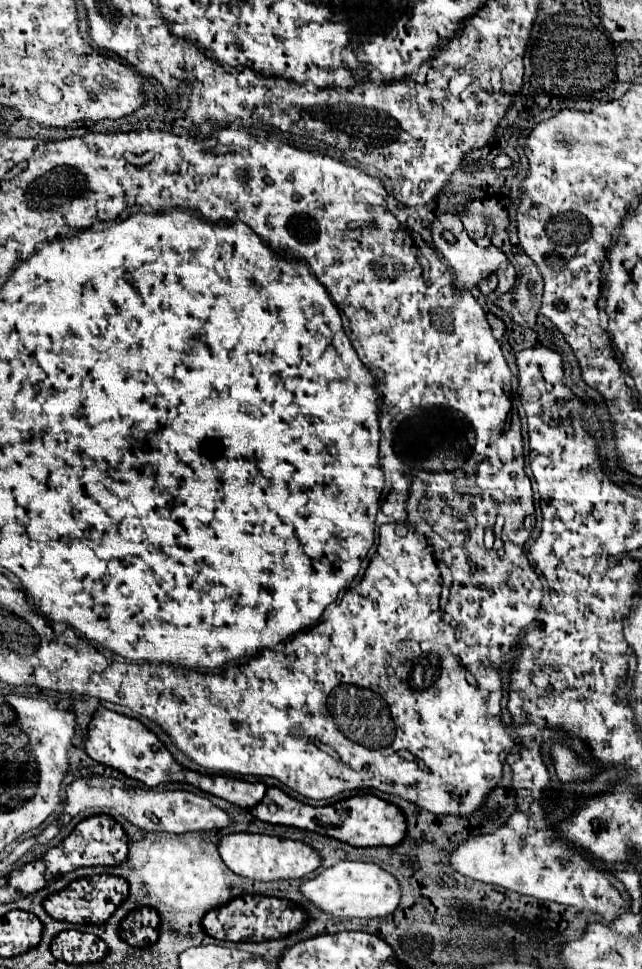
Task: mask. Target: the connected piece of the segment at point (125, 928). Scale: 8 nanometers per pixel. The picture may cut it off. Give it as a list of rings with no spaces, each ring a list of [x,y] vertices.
[[[136,908],[122,920],[122,938],[136,948],[156,944],[160,934],[160,914],[154,908]]]

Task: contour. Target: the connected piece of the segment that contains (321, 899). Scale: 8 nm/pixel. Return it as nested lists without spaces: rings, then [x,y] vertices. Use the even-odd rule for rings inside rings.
[[[338,862],[320,872],[316,878],[306,880],[300,890],[318,908],[336,918],[382,918],[392,914],[402,898],[398,880],[384,868],[370,862]]]

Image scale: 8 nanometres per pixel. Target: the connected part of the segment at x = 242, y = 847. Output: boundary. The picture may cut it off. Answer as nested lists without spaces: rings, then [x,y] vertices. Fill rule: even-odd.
[[[228,834],[218,842],[218,852],[226,866],[238,876],[270,882],[270,880],[292,880],[304,878],[314,872],[322,864],[320,852],[316,852],[310,844],[300,840],[284,840],[266,834]]]

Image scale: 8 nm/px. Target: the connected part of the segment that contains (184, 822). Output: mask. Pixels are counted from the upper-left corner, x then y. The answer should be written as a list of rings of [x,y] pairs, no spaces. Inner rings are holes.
[[[108,776],[100,778],[78,778],[74,780],[66,790],[66,802],[70,804],[68,818],[76,816],[78,812],[86,808],[116,808],[124,818],[128,818],[134,826],[142,830],[158,830],[158,832],[194,832],[194,830],[218,830],[230,826],[230,816],[214,806],[208,798],[202,798],[188,790],[142,790],[142,788],[130,788],[124,782]]]

